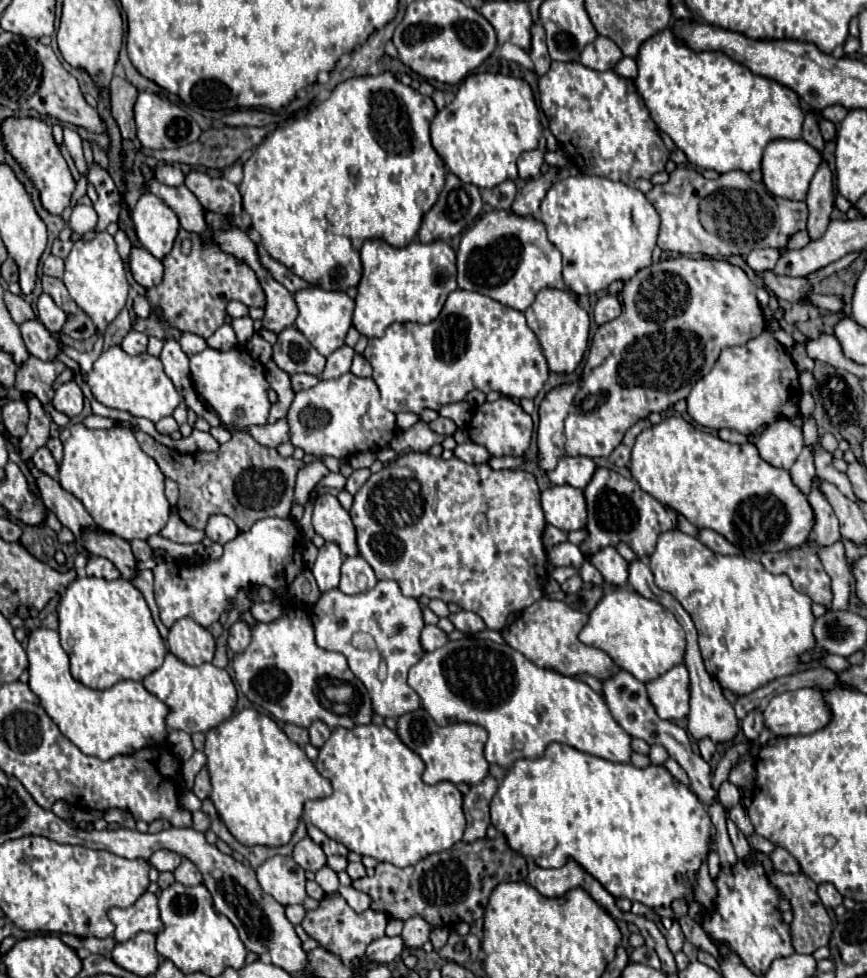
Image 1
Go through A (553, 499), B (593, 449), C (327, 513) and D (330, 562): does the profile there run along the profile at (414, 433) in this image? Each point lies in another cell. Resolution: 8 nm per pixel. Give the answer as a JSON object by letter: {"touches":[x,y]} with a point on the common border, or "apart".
{"A":"apart","B":"apart","C":"apart","D":"apart"}

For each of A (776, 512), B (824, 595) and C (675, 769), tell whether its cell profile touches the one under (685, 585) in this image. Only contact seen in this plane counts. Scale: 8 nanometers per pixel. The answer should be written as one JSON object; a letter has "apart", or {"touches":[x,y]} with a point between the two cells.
{"A":{"touches":[749,556]},"B":{"touches":[788,578]},"C":"apart"}

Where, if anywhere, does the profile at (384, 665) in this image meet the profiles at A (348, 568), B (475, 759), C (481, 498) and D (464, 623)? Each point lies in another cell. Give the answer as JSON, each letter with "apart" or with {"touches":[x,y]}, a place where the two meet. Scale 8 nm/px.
{"A":{"touches":[356,593]},"B":{"touches":[408,711]},"C":{"touches":[399,587]},"D":"apart"}

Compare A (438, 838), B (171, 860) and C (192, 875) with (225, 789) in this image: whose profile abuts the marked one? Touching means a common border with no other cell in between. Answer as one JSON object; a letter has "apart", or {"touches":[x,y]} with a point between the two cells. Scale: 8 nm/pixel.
{"A":{"touches":[322,797]},"B":"apart","C":"apart"}

